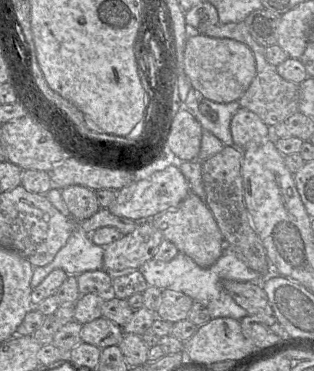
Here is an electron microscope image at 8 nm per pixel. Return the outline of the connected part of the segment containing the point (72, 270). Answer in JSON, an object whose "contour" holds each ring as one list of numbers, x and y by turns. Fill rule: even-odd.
{"contour":[[76,224,66,244,57,252,53,261,41,267,34,267,31,288,38,286,53,270,62,269,69,275,103,269,104,247,96,245,90,234]]}

